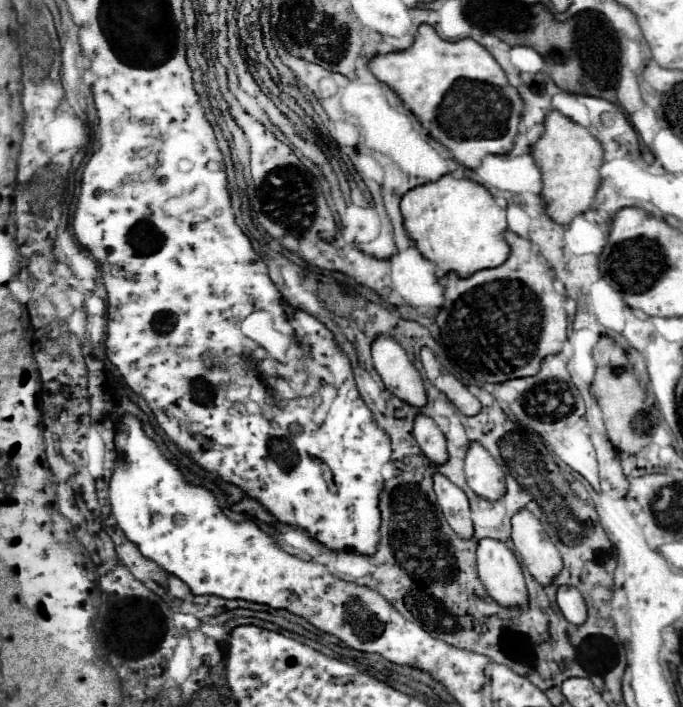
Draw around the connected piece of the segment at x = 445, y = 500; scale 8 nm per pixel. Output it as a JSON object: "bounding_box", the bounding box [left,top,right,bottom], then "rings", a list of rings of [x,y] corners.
{"bounding_box":[434,473,472,539],"rings":[[[434,473],[434,493],[448,525],[464,539],[472,537],[472,519],[470,519],[470,505],[466,493],[456,487],[448,477],[442,473]]]}

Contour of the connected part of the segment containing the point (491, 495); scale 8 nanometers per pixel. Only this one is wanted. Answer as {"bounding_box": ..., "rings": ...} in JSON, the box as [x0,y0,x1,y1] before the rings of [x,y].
{"bounding_box":[464,441,504,501],"rings":[[[472,441],[466,451],[464,471],[468,485],[476,495],[490,501],[496,501],[504,495],[504,471],[494,461],[494,457],[476,441]]]}

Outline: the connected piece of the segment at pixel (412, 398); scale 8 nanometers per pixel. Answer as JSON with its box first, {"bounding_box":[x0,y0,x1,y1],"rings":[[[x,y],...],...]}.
{"bounding_box":[372,335,426,407],"rings":[[[382,335],[372,341],[372,361],[388,391],[414,407],[426,405],[420,373],[394,337]]]}

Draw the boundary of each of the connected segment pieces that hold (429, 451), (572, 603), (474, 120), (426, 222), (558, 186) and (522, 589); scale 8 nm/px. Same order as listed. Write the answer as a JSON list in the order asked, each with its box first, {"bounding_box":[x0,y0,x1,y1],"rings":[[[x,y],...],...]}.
[{"bounding_box":[414,415,448,465],"rings":[[[416,415],[414,419],[414,437],[420,445],[420,449],[424,451],[424,455],[442,465],[448,459],[448,451],[446,451],[446,437],[442,435],[442,431],[438,429],[438,425],[434,423],[434,419],[430,419],[428,415]]]},{"bounding_box":[558,587,586,625],"rings":[[[558,587],[558,607],[562,611],[562,615],[574,623],[574,625],[582,625],[586,621],[586,605],[582,599],[582,593],[578,593],[578,589],[574,587]]]},{"bounding_box":[370,23,522,169],"rings":[[[422,23],[414,43],[400,53],[376,55],[370,61],[374,77],[390,85],[402,103],[430,131],[430,137],[450,149],[468,169],[480,167],[486,155],[512,151],[522,113],[522,99],[508,83],[502,67],[474,39],[444,41],[436,29]]]},{"bounding_box":[400,175,510,277],"rings":[[[444,175],[436,183],[410,189],[402,197],[400,207],[408,235],[414,239],[418,251],[436,263],[440,277],[450,271],[470,277],[480,269],[498,267],[508,259],[510,247],[504,241],[506,209],[498,207],[490,191],[480,183]]]},{"bounding_box":[532,111,604,223],"rings":[[[552,111],[546,121],[546,131],[532,147],[532,155],[542,171],[544,179],[544,203],[546,213],[556,223],[570,223],[576,215],[590,209],[600,185],[600,167],[604,163],[604,151],[590,129],[564,117],[560,111]]]},{"bounding_box":[476,539,528,607],"rings":[[[480,539],[476,549],[478,575],[488,595],[500,605],[526,607],[528,593],[516,555],[498,539]]]}]

